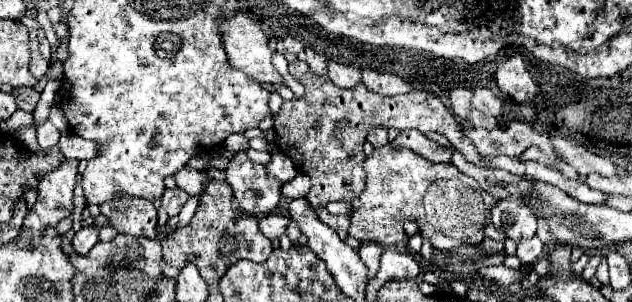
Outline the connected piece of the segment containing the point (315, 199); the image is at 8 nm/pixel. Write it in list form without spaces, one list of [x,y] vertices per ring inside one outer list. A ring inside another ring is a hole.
[[[296,60],[290,64],[290,74],[304,86],[304,96],[302,98],[294,98],[290,100],[290,112],[288,116],[274,116],[274,132],[276,132],[276,144],[280,148],[282,154],[290,156],[292,162],[296,164],[296,168],[300,172],[304,172],[310,182],[312,188],[308,190],[306,198],[312,204],[312,208],[320,208],[326,206],[328,202],[352,202],[354,196],[358,196],[364,190],[364,150],[362,144],[366,140],[366,134],[370,128],[376,126],[386,126],[386,128],[396,128],[396,130],[418,130],[422,134],[426,132],[440,132],[444,134],[450,144],[464,154],[464,158],[476,166],[482,168],[502,168],[506,172],[512,174],[520,174],[520,176],[530,176],[534,180],[542,180],[546,184],[554,184],[560,190],[564,190],[568,196],[586,202],[586,204],[606,204],[608,194],[600,192],[600,190],[592,190],[584,180],[570,180],[564,178],[558,170],[552,170],[540,162],[532,162],[532,160],[520,160],[520,158],[510,158],[510,156],[496,156],[490,162],[482,160],[482,156],[478,154],[476,146],[464,136],[460,122],[454,118],[454,114],[444,106],[444,102],[432,93],[425,90],[412,90],[408,94],[400,94],[400,96],[380,96],[376,92],[370,92],[364,84],[346,90],[346,88],[338,88],[328,76],[316,76],[310,72],[308,64]],[[428,106],[436,106],[436,110],[428,108]],[[340,122],[346,122],[346,126],[342,128],[340,138],[332,138],[334,130]],[[346,180],[352,180],[350,186],[346,186]]]

